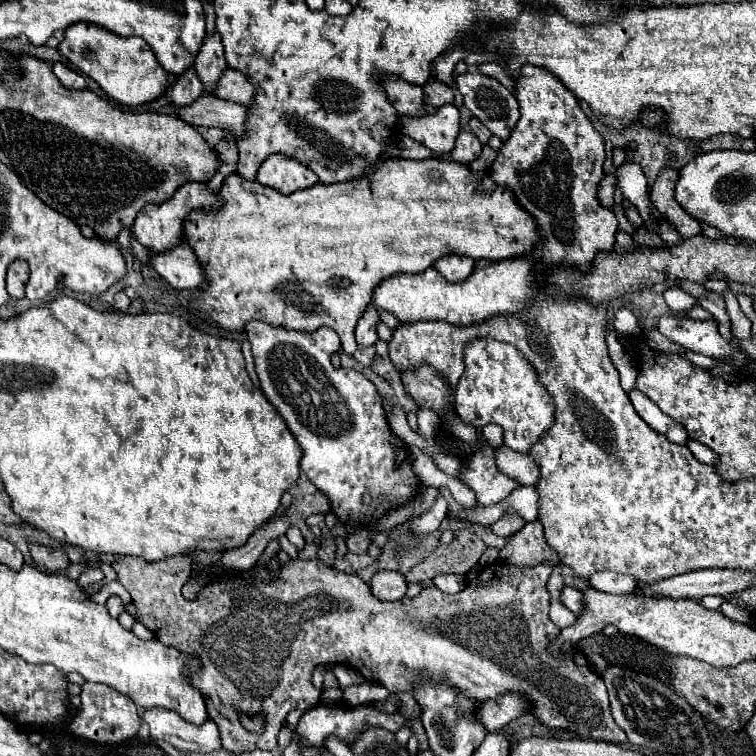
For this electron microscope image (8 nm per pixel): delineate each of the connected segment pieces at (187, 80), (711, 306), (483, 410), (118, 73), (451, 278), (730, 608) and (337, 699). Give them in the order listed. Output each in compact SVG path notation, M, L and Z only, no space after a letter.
M189 68L185 74L177 78L171 92L171 100L175 106L185 106L185 104L193 104L193 100L197 100L197 96L201 94L203 94L203 84L195 74L195 70Z
M709 292L703 298L697 298L697 306L705 308L713 320L719 324L719 332L721 336L725 336L725 340L731 340L731 322L729 322L729 314L725 310L725 298L717 292Z
M477 340L465 350L465 374L455 392L455 412L475 428L499 424L505 444L517 452L527 452L533 442L553 424L553 402L531 364L513 348L495 340Z
M77 22L65 30L65 38L59 44L59 52L77 66L83 74L93 78L101 90L125 106L141 106L159 98L167 88L167 72L161 68L153 50L141 38L123 38L115 36L113 32L91 24L91 22Z
M447 256L447 258L437 260L433 268L441 272L441 276L447 282L455 284L455 282L463 282L465 278L469 278L469 272L473 272L475 268L475 260L469 260L465 256Z
M723 602L723 604L721 604L721 608L719 608L719 612L721 612L723 616L727 616L729 620L733 620L733 622L753 624L753 616L749 616L743 608L739 608L739 606L731 604L731 602Z
M329 688L325 689L326 691L323 691L321 693L321 696L319 698L319 702L321 704L334 704L334 703L340 703L342 700L343 691L340 688Z

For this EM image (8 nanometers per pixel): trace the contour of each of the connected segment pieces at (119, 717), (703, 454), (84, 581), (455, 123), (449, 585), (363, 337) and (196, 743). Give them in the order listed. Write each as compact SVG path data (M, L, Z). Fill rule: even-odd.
M85 682L85 686L81 688L81 706L69 722L69 734L75 738L91 740L95 744L119 744L135 738L139 734L139 726L141 720L133 700L109 686Z
M689 440L689 450L693 450L693 454L697 456L697 460L701 460L703 464L709 464L709 466L715 466L719 462L719 456L705 444L697 442L697 440Z
M87 568L81 576L79 576L79 586L83 586L83 588L89 588L89 586L93 586L93 584L97 584L97 582L101 582L105 576L103 576L103 572L99 570L99 568Z
M445 104L435 114L423 118L399 116L399 128L403 134L433 150L433 154L443 156L453 150L455 140L461 132L459 110L453 104Z
M439 574L433 584L445 594L457 594L465 588L465 576L459 574Z
M367 306L365 314L359 318L357 328L355 328L355 336L357 336L357 344L359 346L373 346L379 336L377 336L377 324L379 324L379 312L375 306Z
M145 708L141 720L149 726L153 740L165 740L179 750L207 754L221 748L221 742L217 740L217 726L213 724L213 720L195 726L167 708Z

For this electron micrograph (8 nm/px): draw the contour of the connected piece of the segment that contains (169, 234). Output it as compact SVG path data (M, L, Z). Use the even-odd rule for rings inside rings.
M183 184L173 194L173 198L169 198L167 202L149 204L149 206L143 208L141 214L145 214L145 216L137 216L135 218L135 224L131 228L133 238L137 242L141 242L151 252L165 252L165 250L177 246L177 242L183 240L183 222L185 222L185 218L187 218L187 214L191 210L207 210L207 212L213 212L213 210L221 208L221 204L223 204L223 200L219 198L219 194L205 192L205 184Z

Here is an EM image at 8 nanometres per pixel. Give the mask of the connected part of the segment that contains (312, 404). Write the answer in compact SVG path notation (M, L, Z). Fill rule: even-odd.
M251 322L251 348L263 394L277 408L279 416L285 420L303 450L301 470L325 496L329 496L331 510L343 522L367 522L371 512L379 506L381 496L387 496L391 502L413 502L421 486L411 470L409 446L405 448L405 442L391 432L383 410L383 396L377 386L359 370L333 368L331 354L339 352L337 332L331 328L319 328L317 332L293 332L273 328L265 322ZM363 492L373 496L371 506L361 504Z

